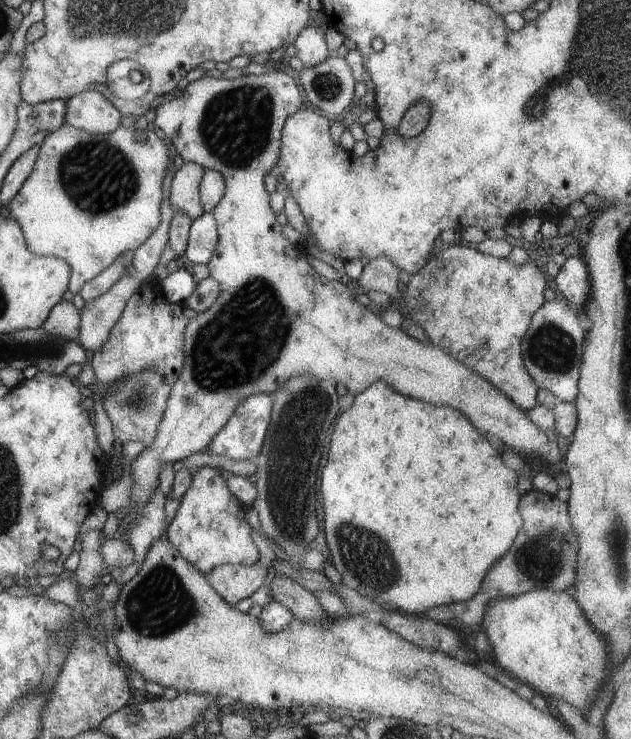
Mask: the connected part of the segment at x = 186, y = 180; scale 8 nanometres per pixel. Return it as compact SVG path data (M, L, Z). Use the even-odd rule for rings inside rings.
M183 162L179 170L174 170L167 196L172 213L179 212L189 216L189 220L195 220L204 212L199 202L199 186L203 172L201 166L193 162Z

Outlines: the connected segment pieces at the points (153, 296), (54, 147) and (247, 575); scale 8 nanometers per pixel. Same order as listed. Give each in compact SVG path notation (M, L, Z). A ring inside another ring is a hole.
M150 277L149 282L140 286L125 302L125 307L117 322L109 330L107 340L89 354L95 385L92 392L103 398L105 390L111 382L125 378L127 374L135 374L141 368L153 368L166 384L172 386L177 380L183 367L183 330L197 316L193 310L183 303L169 304L163 298L157 282Z
M66 123L61 124L59 128L51 130L43 141L39 144L37 148L37 156L35 156L35 162L33 162L33 170L21 188L19 192L7 202L6 208L9 208L8 218L13 218L19 228L25 236L25 244L27 244L27 250L35 256L53 256L58 258L63 258L69 268L71 268L71 276L69 276L69 284L67 286L67 291L69 291L73 296L79 294L81 286L91 280L101 272L105 270L119 254L125 251L133 251L137 249L147 238L155 231L155 228L159 226L161 222L161 200L162 200L162 181L164 175L166 174L167 168L169 168L168 159L168 146L169 143L165 139L157 138L155 133L147 128L143 130L129 130L121 125L117 126L113 132L105 135L95 135L85 132L83 129L74 128L73 126L68 126ZM140 132L144 134L143 140L137 139L136 133Z
M225 563L215 566L209 572L203 574L208 584L215 593L234 606L244 598L250 597L264 583L267 570L259 564L241 566L237 563Z

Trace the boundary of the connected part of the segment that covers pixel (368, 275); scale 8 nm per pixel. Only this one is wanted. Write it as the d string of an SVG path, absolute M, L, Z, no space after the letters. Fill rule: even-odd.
M375 256L363 267L361 276L354 281L354 291L367 292L375 290L389 294L393 300L401 298L398 290L398 273L400 269L385 256Z

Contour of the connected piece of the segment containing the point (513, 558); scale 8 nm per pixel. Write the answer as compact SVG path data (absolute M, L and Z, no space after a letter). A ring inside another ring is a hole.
M525 492L520 496L519 515L522 526L509 550L489 568L481 582L479 591L469 600L452 603L453 612L459 624L480 625L485 606L491 598L517 596L529 590L549 588L551 591L569 591L575 572L575 554L577 554L577 536L567 518L567 506L556 496L541 492Z

